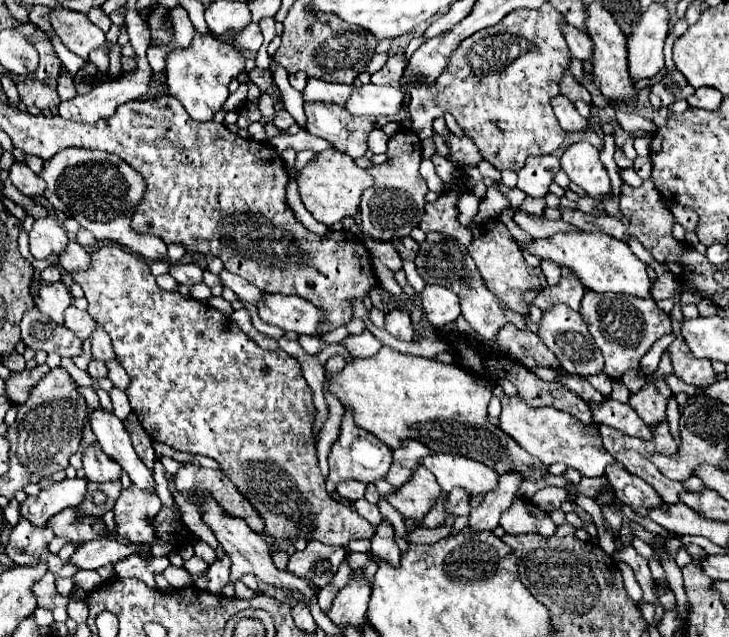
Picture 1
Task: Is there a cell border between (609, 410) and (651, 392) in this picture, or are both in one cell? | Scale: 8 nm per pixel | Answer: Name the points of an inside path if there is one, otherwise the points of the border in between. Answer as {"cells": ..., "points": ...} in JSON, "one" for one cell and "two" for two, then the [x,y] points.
{"cells":"two","points":[[629,404],[632,407],[634,407],[634,409],[638,412],[640,419],[642,419],[642,421],[646,425],[648,425],[648,427],[651,428]]}

